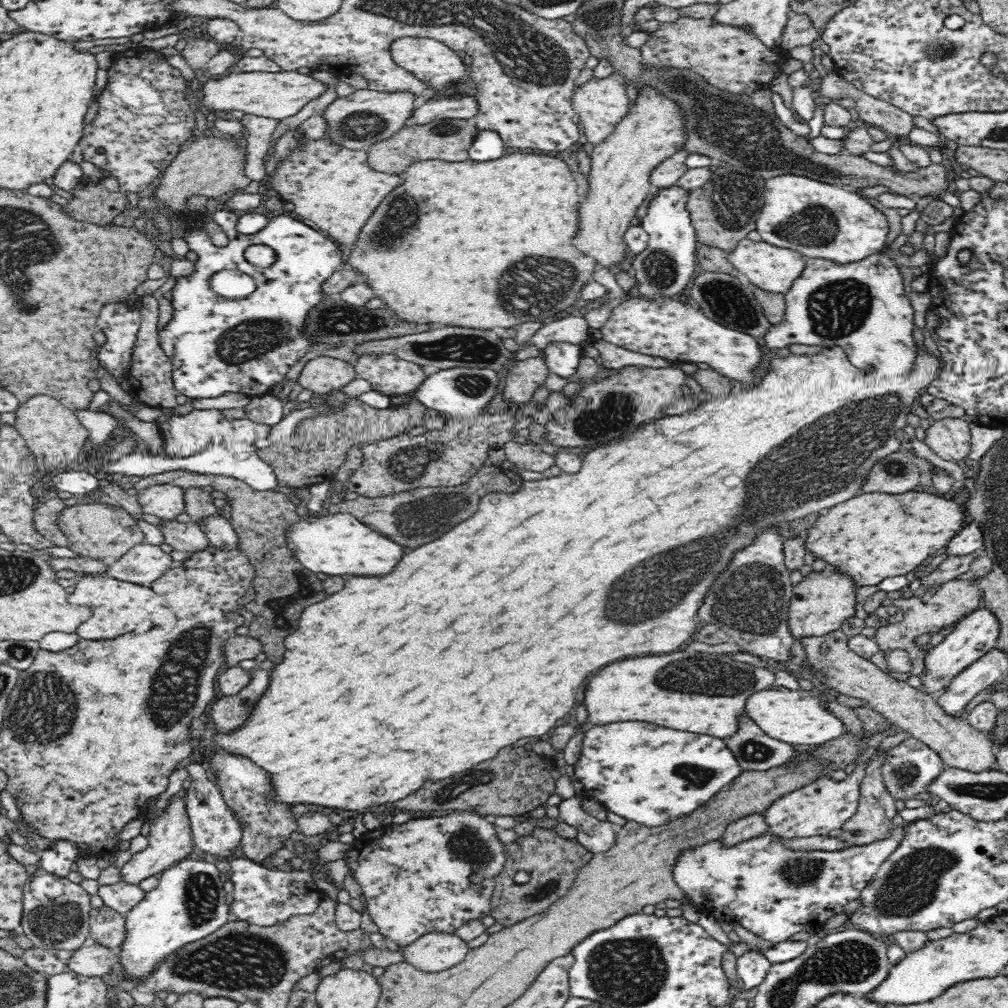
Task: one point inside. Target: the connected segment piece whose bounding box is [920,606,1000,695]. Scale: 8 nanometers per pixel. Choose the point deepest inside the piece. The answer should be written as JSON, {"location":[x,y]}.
{"location":[975,635]}

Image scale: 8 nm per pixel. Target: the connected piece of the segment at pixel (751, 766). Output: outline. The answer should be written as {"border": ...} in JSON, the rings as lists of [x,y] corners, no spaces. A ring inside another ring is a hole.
{"border":[[[744,716],[738,721],[741,722],[738,732],[724,741],[732,754],[736,755],[738,764],[743,770],[770,770],[772,766],[782,766],[782,764],[794,762],[798,758],[800,752],[794,748],[794,745],[768,736],[756,723],[752,722],[750,717]]]}

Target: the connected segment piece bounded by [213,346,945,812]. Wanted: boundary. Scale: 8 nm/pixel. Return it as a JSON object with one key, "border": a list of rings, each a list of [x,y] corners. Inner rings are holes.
{"border":[[[832,346],[832,348],[824,348],[820,354],[812,354],[812,356],[800,356],[800,354],[790,354],[790,356],[778,356],[773,360],[770,360],[770,368],[766,370],[766,374],[760,378],[760,382],[757,382],[753,387],[738,394],[728,394],[720,397],[707,397],[702,396],[698,398],[698,402],[693,402],[695,410],[683,411],[683,414],[677,415],[676,411],[672,415],[660,417],[654,419],[649,423],[642,423],[642,426],[638,427],[638,430],[627,434],[625,437],[613,440],[605,445],[588,448],[582,462],[582,468],[580,472],[576,474],[568,474],[563,472],[560,476],[552,476],[548,478],[541,478],[540,480],[523,481],[521,487],[513,493],[505,492],[491,492],[484,495],[478,503],[478,512],[474,516],[470,516],[468,520],[460,522],[458,526],[455,526],[446,532],[442,538],[430,542],[430,544],[424,544],[412,552],[408,552],[400,564],[396,564],[396,568],[390,572],[390,574],[384,574],[384,576],[350,576],[346,577],[344,588],[336,594],[332,594],[328,600],[322,600],[318,604],[312,604],[304,610],[302,618],[300,618],[300,632],[296,630],[294,634],[288,634],[284,638],[284,646],[286,648],[286,654],[284,654],[284,662],[272,672],[270,675],[270,690],[264,692],[258,700],[258,704],[254,706],[252,716],[248,718],[248,722],[244,722],[246,726],[240,726],[240,730],[232,730],[228,734],[221,734],[216,732],[214,734],[215,742],[213,744],[214,749],[222,747],[222,749],[228,750],[228,752],[236,752],[242,756],[248,756],[252,758],[258,766],[262,766],[266,772],[270,772],[270,778],[274,782],[274,793],[276,793],[276,801],[280,803],[288,803],[288,805],[296,806],[298,802],[302,804],[318,804],[318,806],[328,806],[328,808],[344,808],[348,811],[362,812],[362,810],[368,809],[368,806],[374,806],[374,804],[384,804],[384,802],[393,802],[402,800],[406,796],[416,792],[426,780],[442,780],[449,776],[455,775],[459,772],[470,770],[472,766],[476,766],[478,763],[482,763],[486,760],[494,758],[498,754],[498,750],[502,750],[504,746],[509,747],[514,744],[520,738],[545,738],[550,730],[553,730],[556,726],[556,722],[560,718],[564,718],[572,710],[572,706],[581,700],[578,698],[578,692],[582,686],[588,684],[588,678],[612,664],[612,662],[618,662],[618,660],[626,660],[626,658],[636,658],[636,656],[646,656],[646,654],[666,654],[674,651],[681,650],[687,647],[688,643],[693,640],[694,632],[696,632],[696,626],[698,618],[699,607],[704,604],[704,598],[706,594],[710,592],[712,584],[717,580],[718,577],[723,576],[722,572],[726,571],[728,564],[732,562],[734,558],[734,552],[742,550],[744,546],[750,546],[756,536],[760,532],[764,532],[768,526],[775,526],[780,528],[784,526],[786,522],[792,522],[792,520],[800,520],[805,518],[809,514],[814,512],[823,513],[844,502],[844,500],[850,500],[854,498],[856,494],[862,494],[862,484],[866,482],[866,477],[870,473],[870,470],[880,461],[884,456],[892,454],[892,452],[898,452],[900,450],[900,438],[904,426],[908,424],[908,414],[913,407],[916,407],[917,400],[920,398],[920,392],[926,389],[927,386],[938,379],[938,376],[943,372],[945,364],[940,358],[932,356],[930,352],[918,349],[918,358],[912,366],[912,370],[905,375],[894,375],[894,376],[881,376],[879,373],[869,372],[861,370],[853,366],[847,358],[846,352],[840,346]],[[428,718],[434,718],[434,720],[440,720],[440,722],[420,722],[420,720],[428,720]]]}

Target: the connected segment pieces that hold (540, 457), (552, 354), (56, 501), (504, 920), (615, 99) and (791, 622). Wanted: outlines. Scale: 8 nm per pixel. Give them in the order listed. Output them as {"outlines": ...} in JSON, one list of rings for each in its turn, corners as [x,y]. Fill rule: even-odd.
{"outlines":[[[[510,440],[503,445],[506,460],[512,463],[516,469],[530,472],[543,472],[555,465],[555,458],[543,452],[540,445],[531,442],[520,444]]],[[[554,342],[540,350],[540,356],[543,356],[550,372],[562,378],[570,378],[577,372],[584,349],[570,343]]],[[[55,497],[36,504],[33,512],[34,528],[56,546],[65,546],[68,543],[58,525],[58,518],[64,508],[64,499]]],[[[535,828],[530,836],[519,836],[516,842],[504,845],[506,862],[500,875],[493,878],[495,890],[491,896],[489,913],[495,922],[511,927],[521,920],[544,912],[562,896],[566,896],[576,881],[581,868],[592,859],[593,853],[581,846],[576,839],[566,840],[554,829]],[[519,871],[530,873],[526,884],[514,882]]],[[[610,75],[598,79],[593,76],[587,83],[574,88],[572,94],[572,107],[578,115],[580,124],[584,128],[584,136],[590,144],[600,144],[616,129],[616,124],[628,114],[630,100],[626,95],[624,83],[618,78]]],[[[826,567],[821,572],[812,571],[802,581],[793,586],[793,595],[788,608],[788,626],[792,636],[808,638],[808,636],[824,636],[837,631],[842,622],[854,616],[856,584],[847,574],[842,574],[833,567]]]]}

